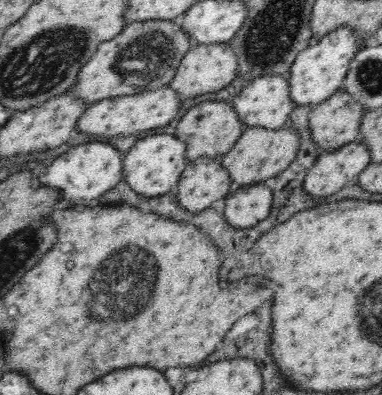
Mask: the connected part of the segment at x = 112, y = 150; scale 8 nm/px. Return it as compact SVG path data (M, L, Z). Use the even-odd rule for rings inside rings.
M92 141L78 144L68 148L68 151L52 161L50 167L46 167L46 173L42 173L38 179L42 185L57 187L64 195L64 199L72 199L76 203L86 203L90 199L98 199L106 191L110 191L114 185L120 183L123 171L123 155L112 144Z

